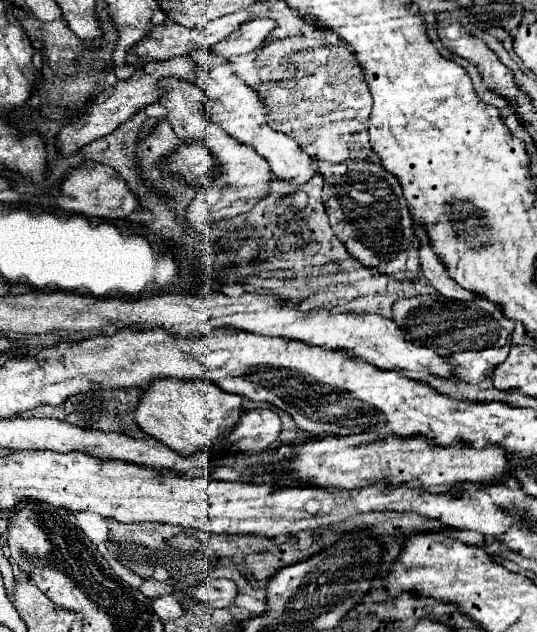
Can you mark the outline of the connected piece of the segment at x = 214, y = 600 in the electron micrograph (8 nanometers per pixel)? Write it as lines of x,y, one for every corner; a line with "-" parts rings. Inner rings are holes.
210,579
200,587
190,589
188,595
210,607
230,607
238,595
238,589
230,579

